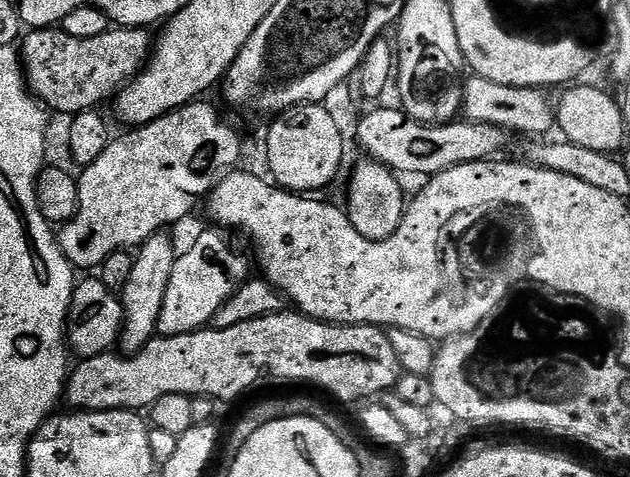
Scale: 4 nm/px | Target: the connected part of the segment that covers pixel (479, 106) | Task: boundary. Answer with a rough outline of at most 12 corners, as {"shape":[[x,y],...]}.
{"shape":[[470,75],[465,120],[530,139],[556,125],[546,89]]}

